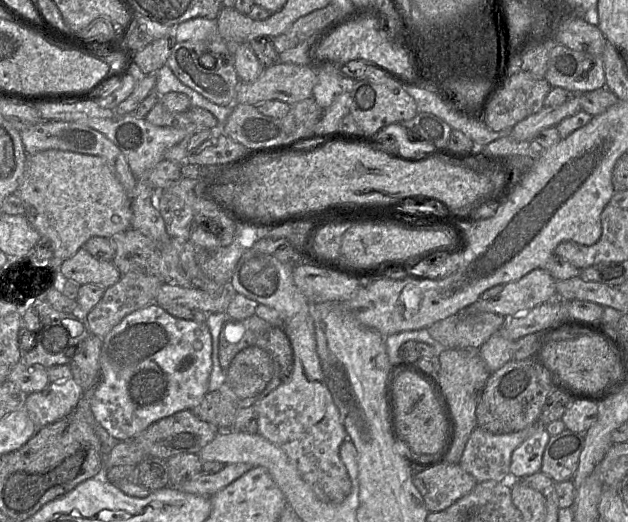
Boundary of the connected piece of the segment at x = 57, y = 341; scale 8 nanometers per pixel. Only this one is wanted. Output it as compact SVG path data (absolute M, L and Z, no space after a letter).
M51 281L46 286L39 287L38 297L22 313L22 327L36 333L35 346L23 353L22 361L30 365L41 365L50 368L55 365L69 365L78 345L91 335L86 318L78 318L71 313L55 310L45 299L45 290L51 287Z

